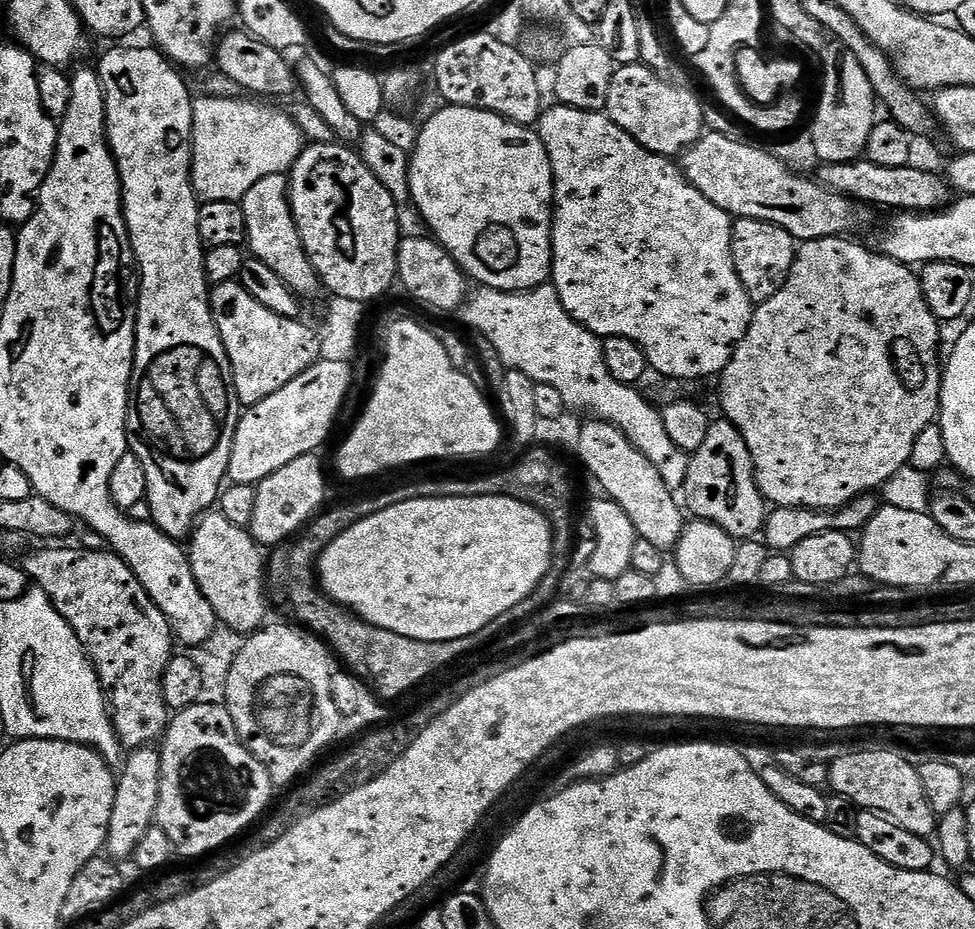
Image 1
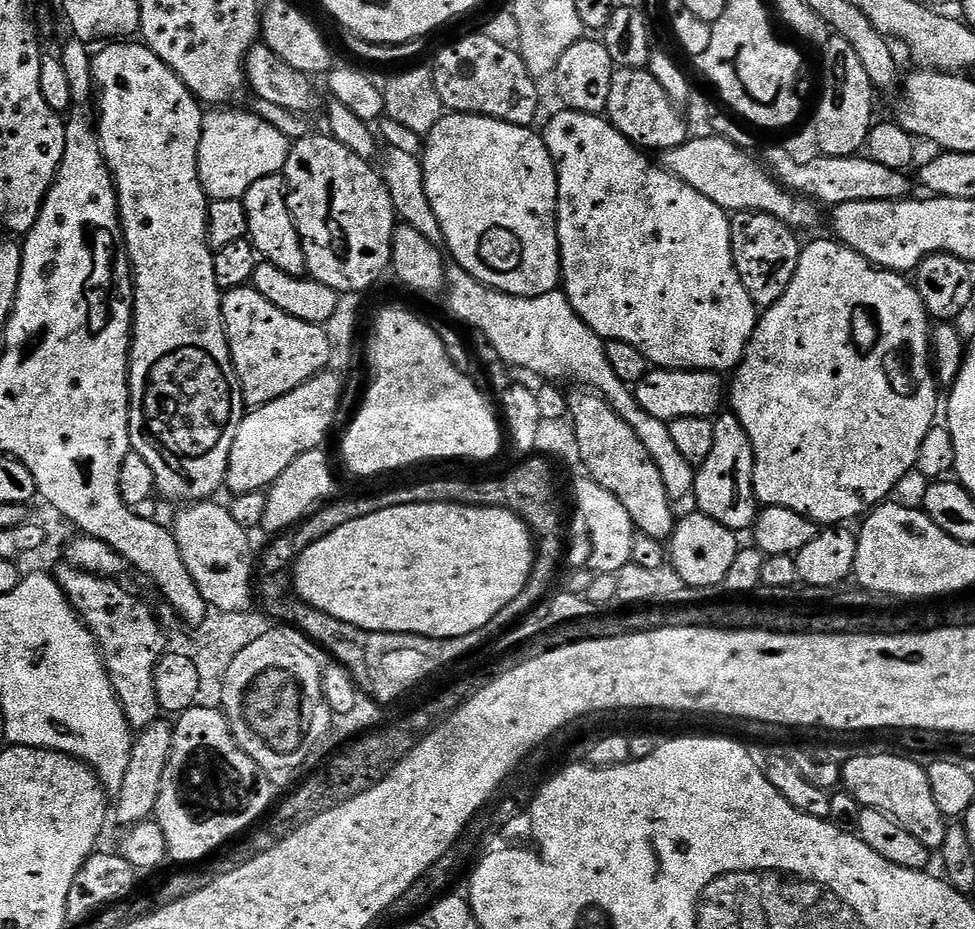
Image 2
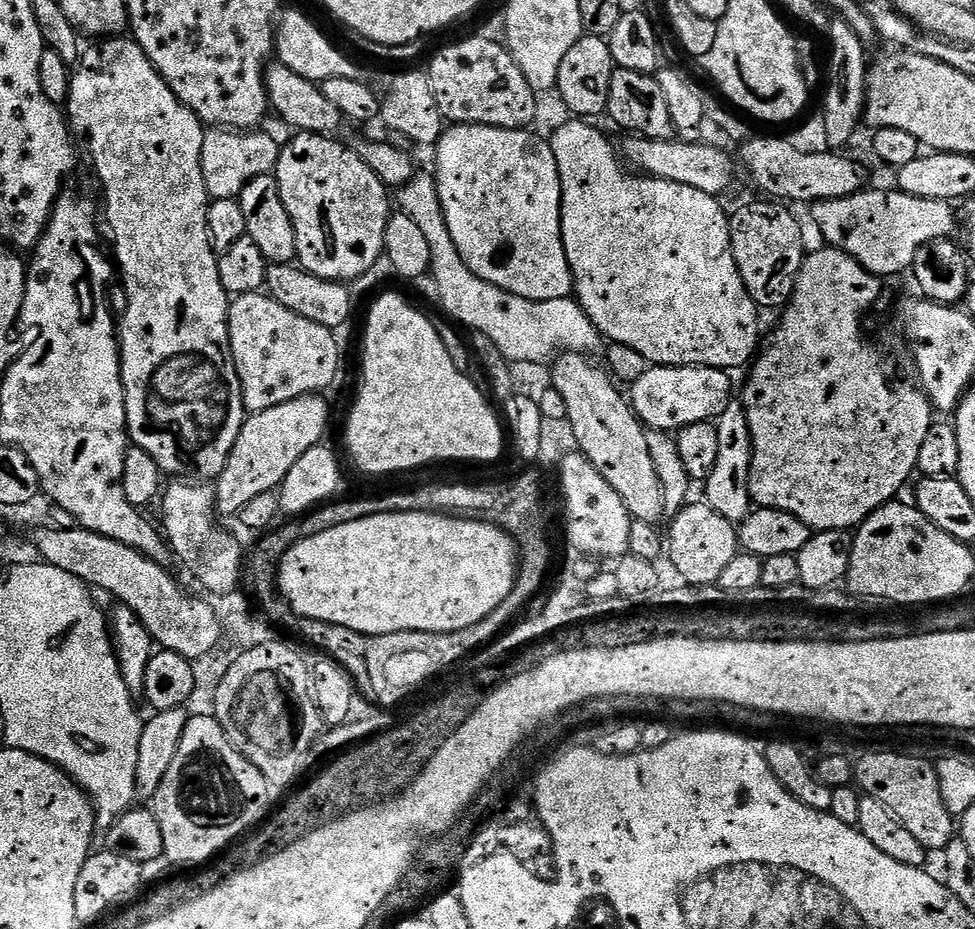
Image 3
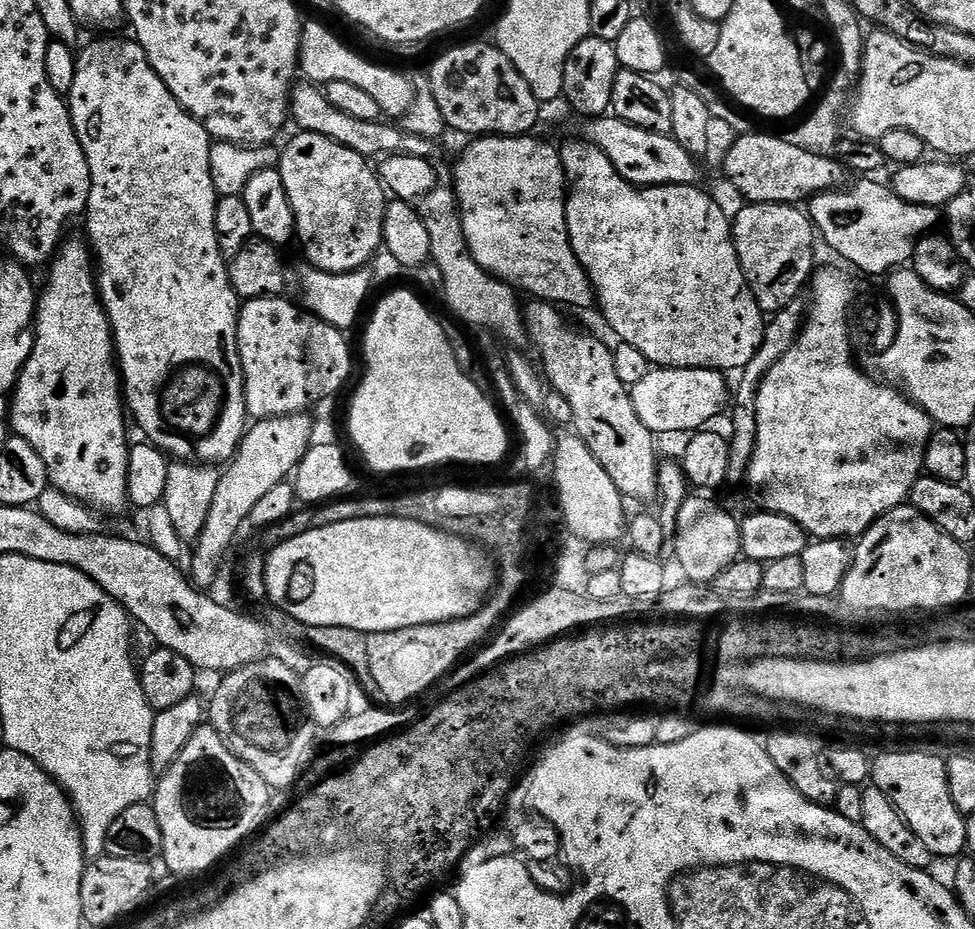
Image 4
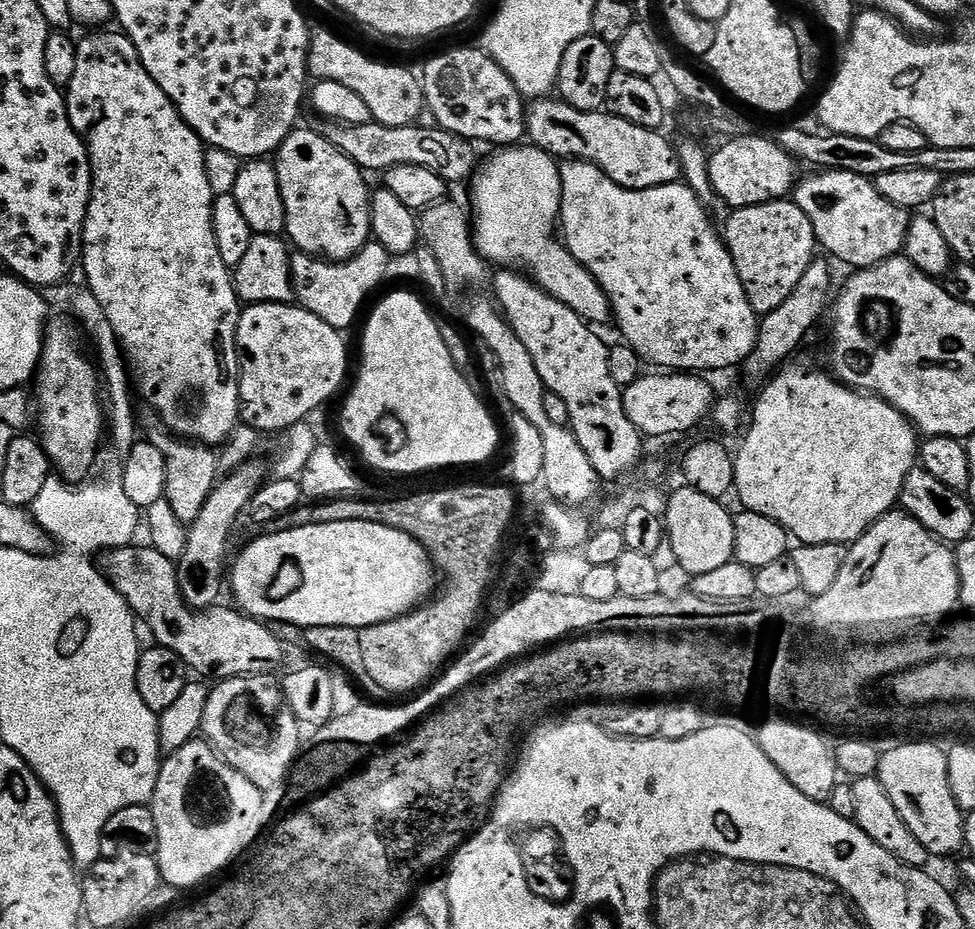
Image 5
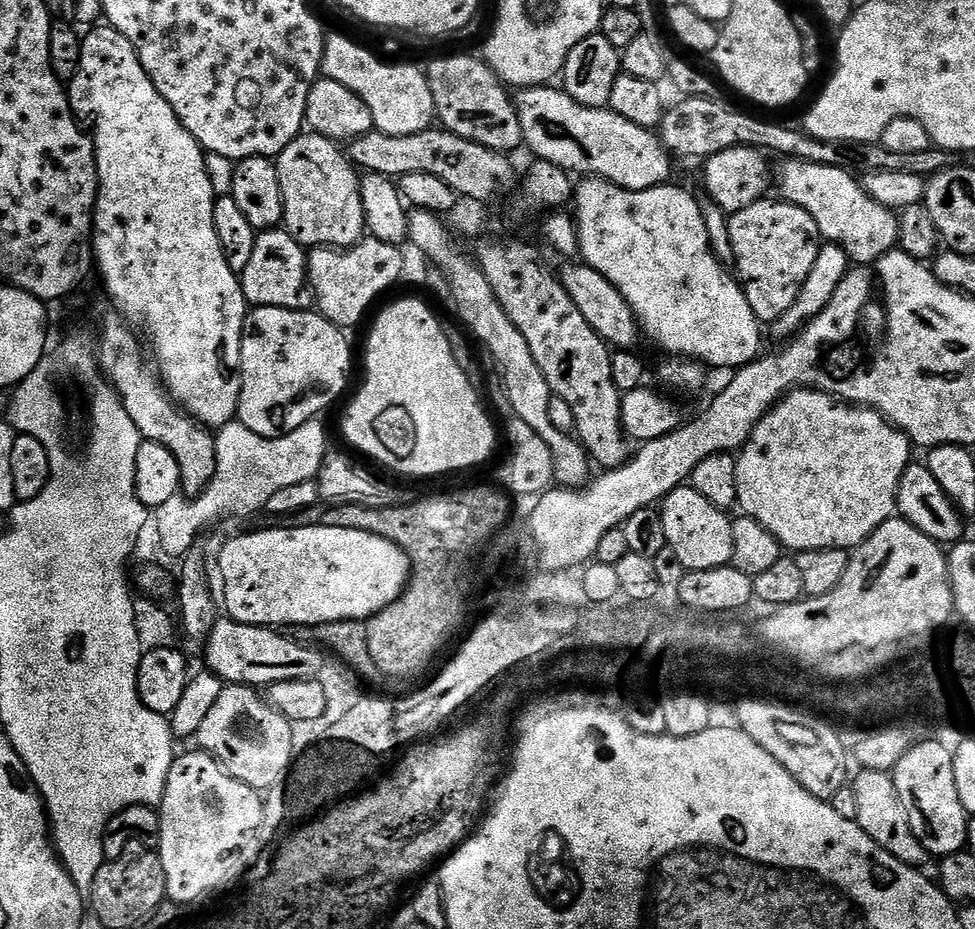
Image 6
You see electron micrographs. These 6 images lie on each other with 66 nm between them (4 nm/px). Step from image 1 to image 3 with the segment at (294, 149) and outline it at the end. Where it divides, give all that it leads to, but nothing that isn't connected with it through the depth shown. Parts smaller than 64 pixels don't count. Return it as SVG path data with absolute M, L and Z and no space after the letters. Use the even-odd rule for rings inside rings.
M208 130L204 133L202 146L202 174L206 182L206 190L212 200L235 200L243 188L254 178L266 176L276 171L276 163L280 157L281 141L267 136L264 130Z

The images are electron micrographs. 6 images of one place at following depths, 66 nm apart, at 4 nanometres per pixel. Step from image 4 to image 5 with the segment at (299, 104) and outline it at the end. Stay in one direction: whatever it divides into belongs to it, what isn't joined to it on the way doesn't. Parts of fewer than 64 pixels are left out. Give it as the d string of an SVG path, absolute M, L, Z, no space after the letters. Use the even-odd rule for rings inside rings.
M419 122L406 126L382 126L371 124L334 124L321 123L318 131L339 152L345 152L350 159L365 173L377 172L383 174L390 168L398 166L426 166L426 170L434 170L434 174L456 186L459 180L467 181L478 167L476 160L477 145L470 140L464 140L453 132L437 126L426 129Z

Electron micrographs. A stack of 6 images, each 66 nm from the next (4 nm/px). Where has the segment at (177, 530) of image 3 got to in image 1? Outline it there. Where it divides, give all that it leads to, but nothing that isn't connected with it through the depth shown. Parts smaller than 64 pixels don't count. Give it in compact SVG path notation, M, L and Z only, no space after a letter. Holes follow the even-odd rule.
M212 510L201 516L193 527L190 543L192 548L188 552L188 561L192 563L198 590L202 590L206 602L210 602L217 621L239 634L257 631L265 623L264 615L270 609L270 604L266 599L266 556L265 553L260 553L263 552L261 545L257 544L251 531L234 526L234 522L229 522L220 511Z

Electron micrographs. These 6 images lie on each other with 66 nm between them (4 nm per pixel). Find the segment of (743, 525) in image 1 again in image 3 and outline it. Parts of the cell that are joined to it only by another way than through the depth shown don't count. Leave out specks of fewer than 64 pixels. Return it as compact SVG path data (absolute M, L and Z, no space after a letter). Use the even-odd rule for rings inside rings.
M733 402L722 410L722 414L716 417L716 429L718 430L718 462L714 462L714 470L710 470L706 483L703 485L703 499L722 518L739 522L748 517L753 511L752 495L748 489L748 479L752 469L752 435L750 434L750 422L746 418L746 410L743 403Z

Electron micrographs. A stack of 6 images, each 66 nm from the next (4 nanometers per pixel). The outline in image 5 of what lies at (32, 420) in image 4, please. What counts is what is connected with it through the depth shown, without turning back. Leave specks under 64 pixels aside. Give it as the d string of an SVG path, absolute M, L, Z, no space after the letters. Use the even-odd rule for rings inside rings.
M53 319L47 325L40 367L34 377L35 384L37 383L34 400L38 405L38 416L40 412L40 424L44 427L42 443L49 460L52 461L53 469L69 482L80 482L91 473L88 471L100 452L100 439L106 436L106 408L102 403L102 380L98 375L97 365L93 361L91 364L84 353L85 341L82 339L81 329L71 319L64 319Z

